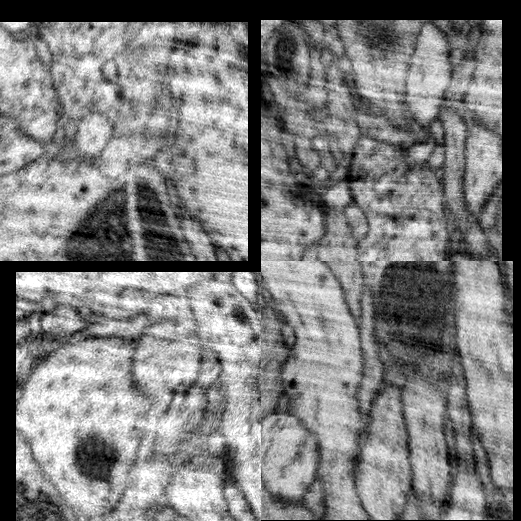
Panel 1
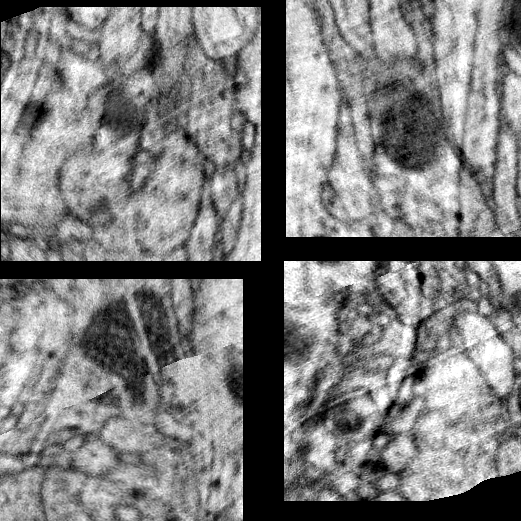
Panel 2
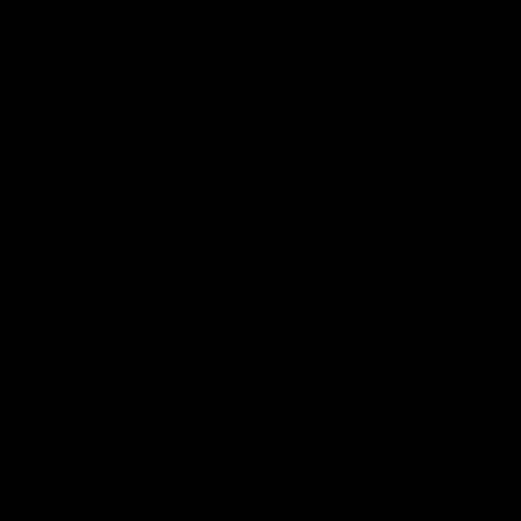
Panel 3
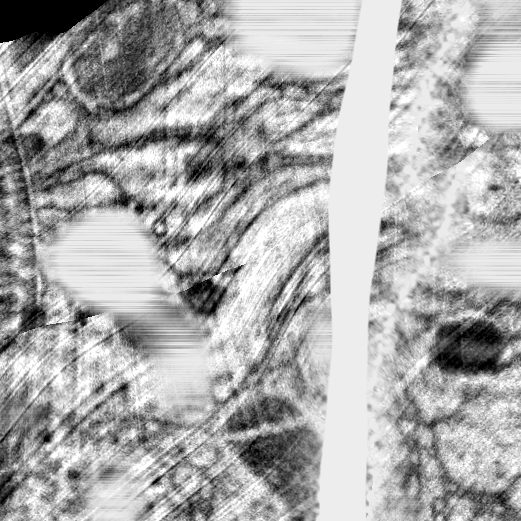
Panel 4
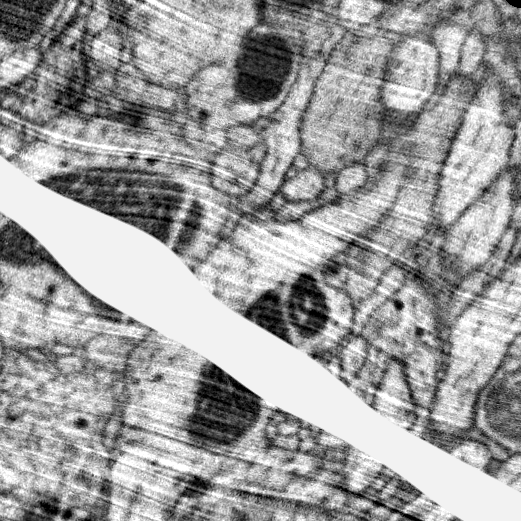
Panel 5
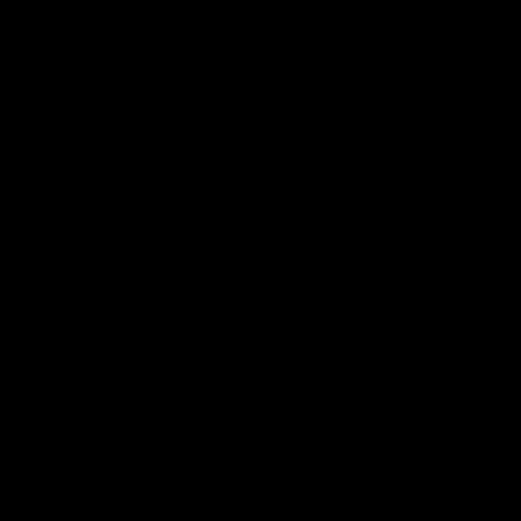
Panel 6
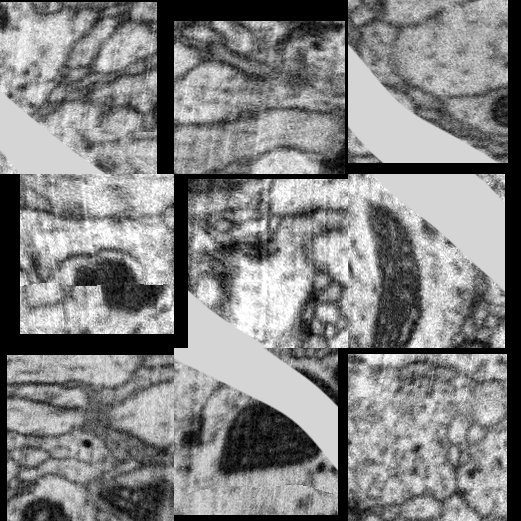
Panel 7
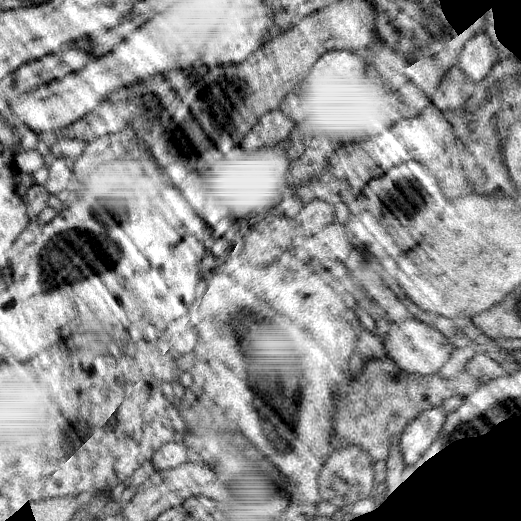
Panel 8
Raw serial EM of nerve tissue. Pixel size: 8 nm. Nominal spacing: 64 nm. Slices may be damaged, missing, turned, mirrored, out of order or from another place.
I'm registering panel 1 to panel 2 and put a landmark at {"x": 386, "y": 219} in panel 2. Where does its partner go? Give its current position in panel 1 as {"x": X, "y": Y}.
{"x": 348, "y": 239}

